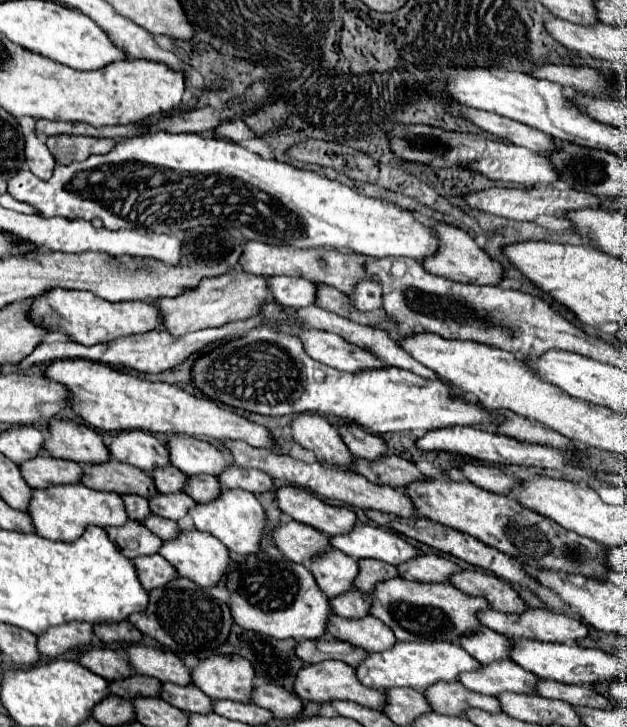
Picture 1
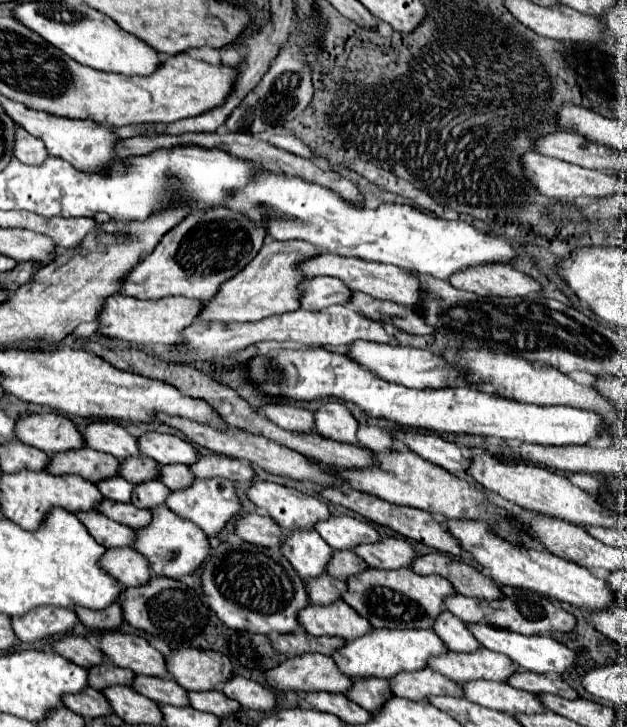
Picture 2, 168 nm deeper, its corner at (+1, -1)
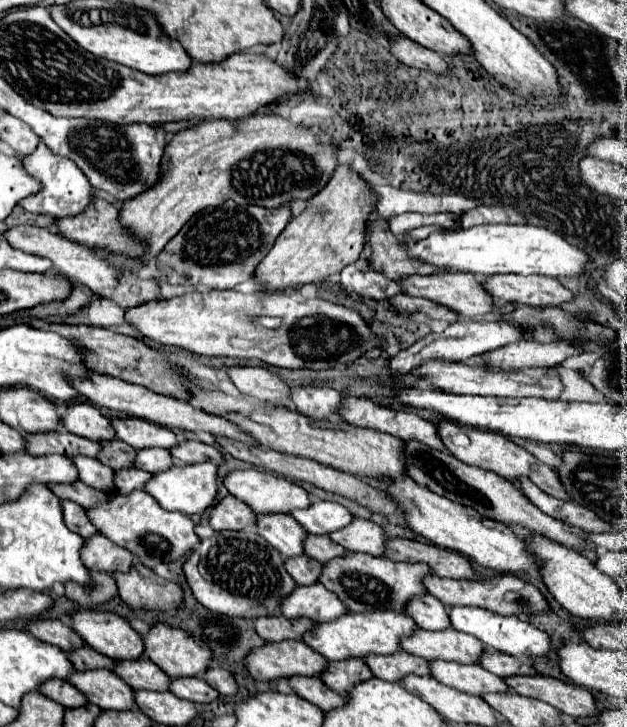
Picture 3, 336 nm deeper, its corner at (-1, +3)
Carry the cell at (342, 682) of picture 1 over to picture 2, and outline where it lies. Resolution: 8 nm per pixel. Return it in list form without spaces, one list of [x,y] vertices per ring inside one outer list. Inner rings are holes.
[[[320,653],[288,657],[264,675],[266,683],[278,691],[344,693],[352,685],[352,681],[332,663],[332,659]]]

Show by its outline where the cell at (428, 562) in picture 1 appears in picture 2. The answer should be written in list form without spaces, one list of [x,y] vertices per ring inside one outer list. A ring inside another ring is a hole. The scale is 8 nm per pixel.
[[[384,535],[376,543],[362,543],[352,549],[356,555],[360,555],[370,567],[376,569],[402,569],[410,567],[416,553],[412,551],[410,543],[404,539],[394,539]]]

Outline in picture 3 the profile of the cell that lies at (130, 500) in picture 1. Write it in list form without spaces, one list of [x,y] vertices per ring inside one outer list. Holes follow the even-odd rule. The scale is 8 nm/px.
[[[72,457],[72,461],[76,463],[78,467],[78,473],[80,473],[80,481],[94,487],[94,489],[100,489],[100,491],[106,491],[106,493],[112,493],[114,491],[114,471],[102,463],[98,463],[96,459],[90,459],[90,457]]]

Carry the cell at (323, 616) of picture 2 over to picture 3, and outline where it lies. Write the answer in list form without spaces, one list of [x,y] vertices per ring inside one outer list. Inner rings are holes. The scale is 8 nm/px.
[[[314,583],[308,587],[296,587],[294,593],[288,595],[282,603],[282,615],[288,619],[306,617],[312,621],[334,621],[346,615],[348,609],[342,605],[338,595],[322,587],[322,583]]]

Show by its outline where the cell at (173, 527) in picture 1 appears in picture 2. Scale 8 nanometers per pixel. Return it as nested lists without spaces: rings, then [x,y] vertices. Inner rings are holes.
[[[102,499],[96,505],[96,511],[114,519],[114,521],[118,521],[118,523],[122,523],[122,525],[128,525],[132,529],[144,527],[152,519],[148,509],[138,509],[132,503],[118,503],[118,501],[112,501],[112,499]]]

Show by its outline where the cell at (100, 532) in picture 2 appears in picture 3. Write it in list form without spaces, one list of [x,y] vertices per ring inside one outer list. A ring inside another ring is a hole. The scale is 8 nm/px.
[[[62,501],[62,509],[64,509],[64,523],[70,531],[78,531],[78,535],[86,539],[98,533],[98,529],[94,529],[94,523],[90,523],[84,507],[80,507],[74,501]]]

